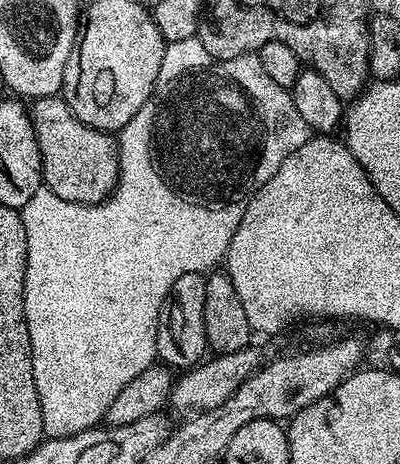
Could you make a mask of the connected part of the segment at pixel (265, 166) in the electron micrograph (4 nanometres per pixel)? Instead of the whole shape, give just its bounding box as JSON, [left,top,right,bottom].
[21,37,312,439]

